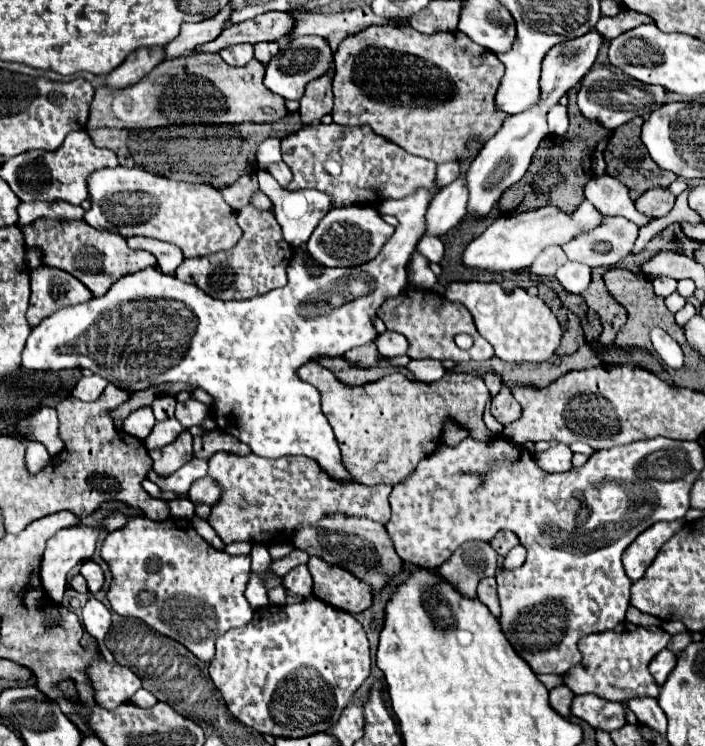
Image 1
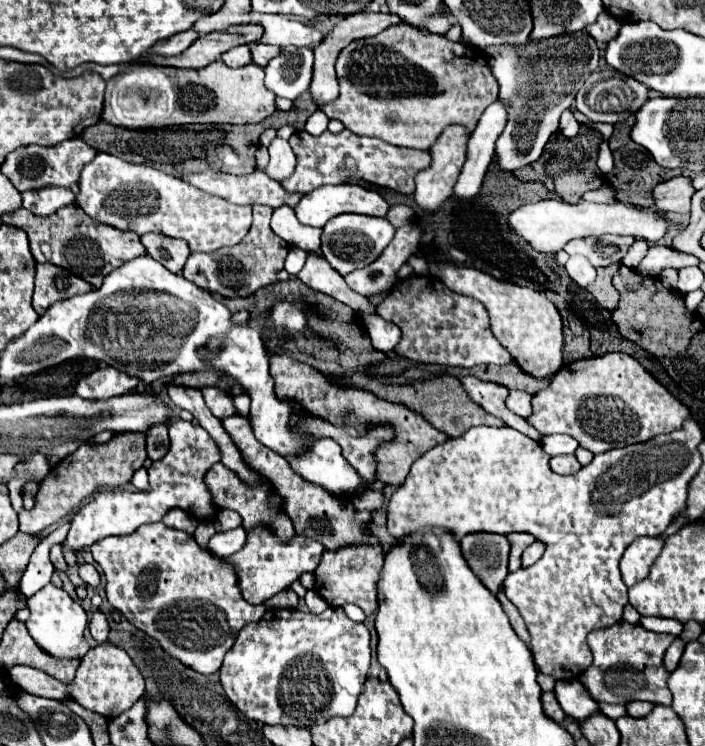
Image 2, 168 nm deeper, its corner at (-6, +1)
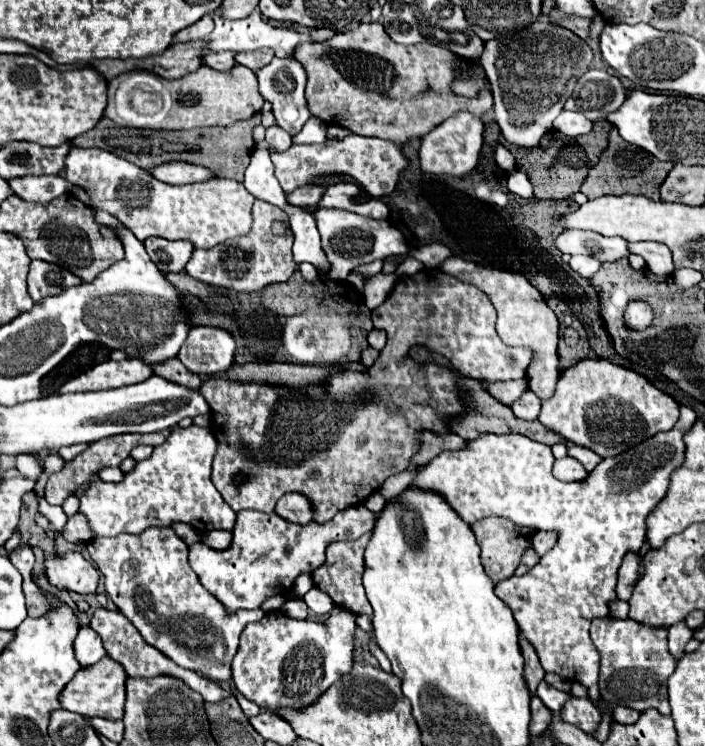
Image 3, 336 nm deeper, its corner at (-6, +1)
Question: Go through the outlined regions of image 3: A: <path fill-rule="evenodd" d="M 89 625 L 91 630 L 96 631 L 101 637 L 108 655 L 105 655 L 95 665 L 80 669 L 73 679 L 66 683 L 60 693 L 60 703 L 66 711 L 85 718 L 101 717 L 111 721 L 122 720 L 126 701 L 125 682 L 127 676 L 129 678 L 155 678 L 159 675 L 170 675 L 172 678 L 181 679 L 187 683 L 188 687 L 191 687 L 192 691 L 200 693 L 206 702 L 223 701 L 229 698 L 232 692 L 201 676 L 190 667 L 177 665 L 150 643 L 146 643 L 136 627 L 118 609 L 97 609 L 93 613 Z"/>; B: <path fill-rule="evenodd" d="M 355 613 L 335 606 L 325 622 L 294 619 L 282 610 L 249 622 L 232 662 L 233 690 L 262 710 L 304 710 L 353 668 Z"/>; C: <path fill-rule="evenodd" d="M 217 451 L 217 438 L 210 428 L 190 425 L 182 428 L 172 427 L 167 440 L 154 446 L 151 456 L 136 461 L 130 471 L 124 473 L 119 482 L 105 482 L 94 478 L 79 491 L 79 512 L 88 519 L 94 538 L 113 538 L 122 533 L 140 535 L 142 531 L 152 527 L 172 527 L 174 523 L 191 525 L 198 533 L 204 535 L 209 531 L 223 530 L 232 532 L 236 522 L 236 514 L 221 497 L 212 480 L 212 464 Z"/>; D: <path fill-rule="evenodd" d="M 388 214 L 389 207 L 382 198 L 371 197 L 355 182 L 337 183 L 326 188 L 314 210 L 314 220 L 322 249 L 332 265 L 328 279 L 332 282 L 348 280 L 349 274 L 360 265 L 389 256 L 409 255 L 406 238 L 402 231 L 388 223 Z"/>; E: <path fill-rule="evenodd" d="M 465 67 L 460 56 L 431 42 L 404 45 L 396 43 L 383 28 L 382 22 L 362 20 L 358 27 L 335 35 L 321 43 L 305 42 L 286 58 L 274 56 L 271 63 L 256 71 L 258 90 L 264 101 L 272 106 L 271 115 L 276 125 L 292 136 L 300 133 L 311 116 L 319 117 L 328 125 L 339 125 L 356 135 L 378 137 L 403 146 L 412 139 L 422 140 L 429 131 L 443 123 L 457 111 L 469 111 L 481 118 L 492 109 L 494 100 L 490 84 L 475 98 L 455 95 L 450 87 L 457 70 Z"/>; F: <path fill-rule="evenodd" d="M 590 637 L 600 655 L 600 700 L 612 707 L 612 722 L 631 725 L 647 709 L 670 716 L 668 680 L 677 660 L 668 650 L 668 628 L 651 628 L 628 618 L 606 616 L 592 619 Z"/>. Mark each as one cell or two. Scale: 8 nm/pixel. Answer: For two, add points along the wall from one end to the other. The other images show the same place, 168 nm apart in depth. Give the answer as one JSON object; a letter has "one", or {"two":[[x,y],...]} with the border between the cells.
{"A":{"two":[[108,655],[123,667],[127,675]]},"B":"one","C":"one","D":{"two":[[318,208],[320,206],[343,208],[363,216],[387,220]]},"E":{"two":[[289,56],[293,57],[304,70],[306,76],[305,97],[312,115]]},"F":{"two":[[612,707],[614,705],[624,705],[634,708],[640,713]]}}

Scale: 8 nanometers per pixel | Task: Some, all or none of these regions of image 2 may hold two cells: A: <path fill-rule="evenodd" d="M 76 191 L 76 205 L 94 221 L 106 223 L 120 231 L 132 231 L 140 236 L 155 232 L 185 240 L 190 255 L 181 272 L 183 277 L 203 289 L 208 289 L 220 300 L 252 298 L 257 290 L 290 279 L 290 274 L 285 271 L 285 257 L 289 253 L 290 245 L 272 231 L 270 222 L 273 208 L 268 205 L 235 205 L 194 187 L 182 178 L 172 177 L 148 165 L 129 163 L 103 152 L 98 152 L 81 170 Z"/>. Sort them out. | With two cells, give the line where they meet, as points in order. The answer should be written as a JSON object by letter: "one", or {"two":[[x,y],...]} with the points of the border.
{"A":{"two":[[252,206],[250,226],[238,242],[213,251],[190,252]]}}

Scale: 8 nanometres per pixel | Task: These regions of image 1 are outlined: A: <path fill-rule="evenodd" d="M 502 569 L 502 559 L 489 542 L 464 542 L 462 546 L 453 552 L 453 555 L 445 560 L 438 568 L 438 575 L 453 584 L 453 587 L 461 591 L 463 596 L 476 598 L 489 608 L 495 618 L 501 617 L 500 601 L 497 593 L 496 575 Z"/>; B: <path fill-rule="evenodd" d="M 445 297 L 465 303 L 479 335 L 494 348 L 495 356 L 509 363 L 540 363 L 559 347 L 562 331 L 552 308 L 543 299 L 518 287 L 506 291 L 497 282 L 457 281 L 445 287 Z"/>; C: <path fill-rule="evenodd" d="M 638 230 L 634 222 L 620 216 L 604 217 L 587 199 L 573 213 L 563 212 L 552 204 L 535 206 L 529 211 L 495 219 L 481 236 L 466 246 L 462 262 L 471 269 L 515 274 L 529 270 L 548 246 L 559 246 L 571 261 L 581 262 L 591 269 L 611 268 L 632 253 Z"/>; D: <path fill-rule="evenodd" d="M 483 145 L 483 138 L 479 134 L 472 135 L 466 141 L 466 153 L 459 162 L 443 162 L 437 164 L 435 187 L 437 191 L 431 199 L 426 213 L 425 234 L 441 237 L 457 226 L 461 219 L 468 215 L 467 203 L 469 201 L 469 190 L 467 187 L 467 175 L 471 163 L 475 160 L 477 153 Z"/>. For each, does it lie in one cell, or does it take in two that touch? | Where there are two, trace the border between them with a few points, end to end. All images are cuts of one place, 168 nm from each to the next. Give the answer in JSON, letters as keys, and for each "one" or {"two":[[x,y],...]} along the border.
{"A":{"two":[[495,577],[488,576],[477,585],[476,597]]},"B":"one","C":{"two":[[604,217],[597,227],[581,232],[561,246]]},"D":{"two":[[459,162],[457,176],[447,185],[437,190]]}}

